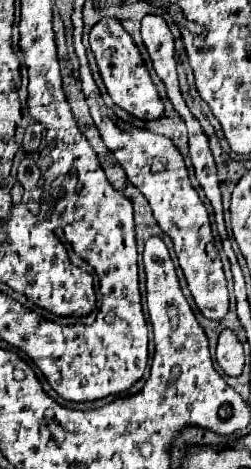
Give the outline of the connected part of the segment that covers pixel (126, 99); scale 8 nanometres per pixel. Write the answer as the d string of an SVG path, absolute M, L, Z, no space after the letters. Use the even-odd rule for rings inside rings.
M102 18L102 22L98 22L98 26L92 28L90 50L98 62L98 70L102 74L102 80L108 88L110 98L122 110L126 110L128 114L132 114L134 118L140 118L140 120L156 120L162 116L164 106L158 96L158 90L152 84L150 74L148 74L130 34L126 34L126 30L122 30L122 26L118 26L116 18Z

